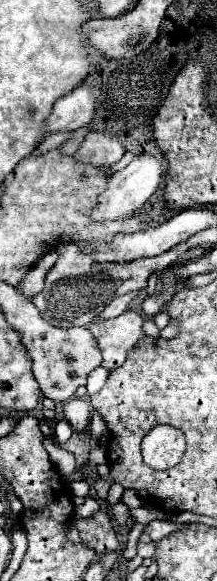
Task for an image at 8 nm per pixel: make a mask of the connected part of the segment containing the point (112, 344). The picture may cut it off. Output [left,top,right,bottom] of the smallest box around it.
[90,310,144,370]

